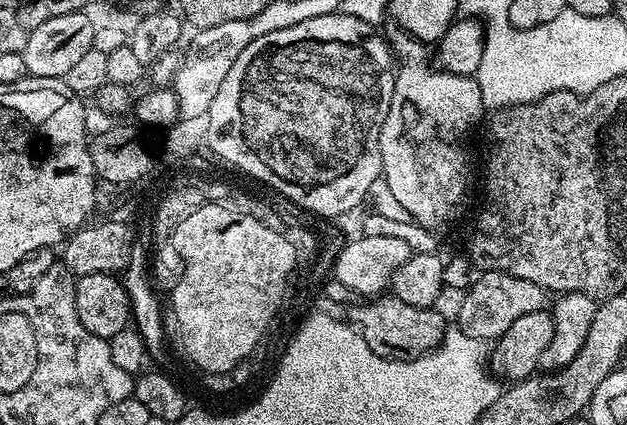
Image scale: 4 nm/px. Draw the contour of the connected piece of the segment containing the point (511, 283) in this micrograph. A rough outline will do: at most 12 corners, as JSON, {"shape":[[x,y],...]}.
{"shape":[[481,272],[465,288],[457,330],[497,341],[547,306],[539,283]]}

